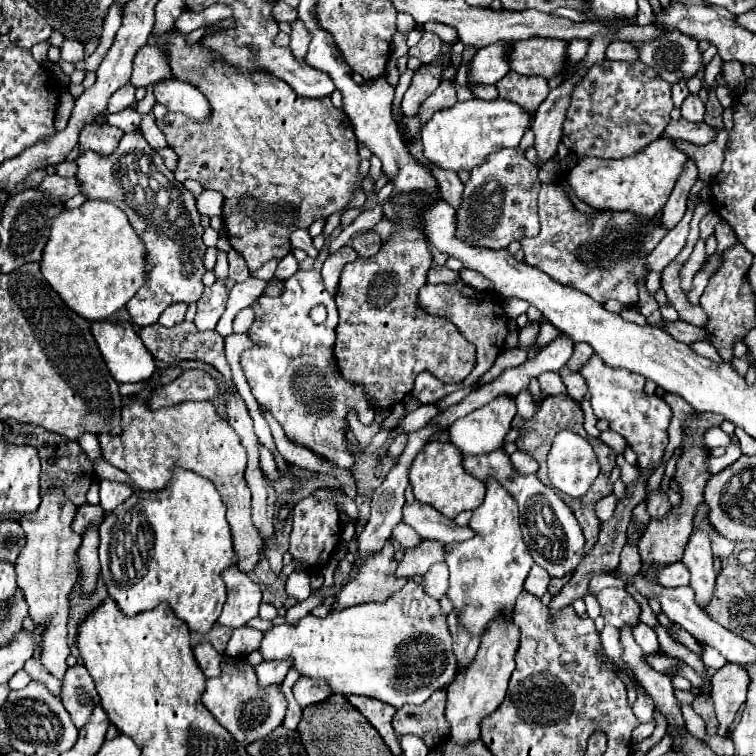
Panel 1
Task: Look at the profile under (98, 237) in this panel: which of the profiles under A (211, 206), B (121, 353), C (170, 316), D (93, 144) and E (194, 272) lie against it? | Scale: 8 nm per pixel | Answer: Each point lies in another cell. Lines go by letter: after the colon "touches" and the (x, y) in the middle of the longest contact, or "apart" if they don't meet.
A: apart
B: touches (99, 320)
C: apart
D: apart
E: touches (137, 235)

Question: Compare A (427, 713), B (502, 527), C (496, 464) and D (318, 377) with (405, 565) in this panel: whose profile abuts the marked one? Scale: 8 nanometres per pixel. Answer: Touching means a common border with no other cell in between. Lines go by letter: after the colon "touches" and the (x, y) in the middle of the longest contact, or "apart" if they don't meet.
A: apart
B: touches (446, 552)
C: apart
D: apart

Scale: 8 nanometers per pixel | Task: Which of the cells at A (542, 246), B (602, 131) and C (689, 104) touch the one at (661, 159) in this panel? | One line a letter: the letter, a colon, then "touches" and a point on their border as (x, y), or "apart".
A: touches (628, 212)
B: touches (622, 157)
C: apart

